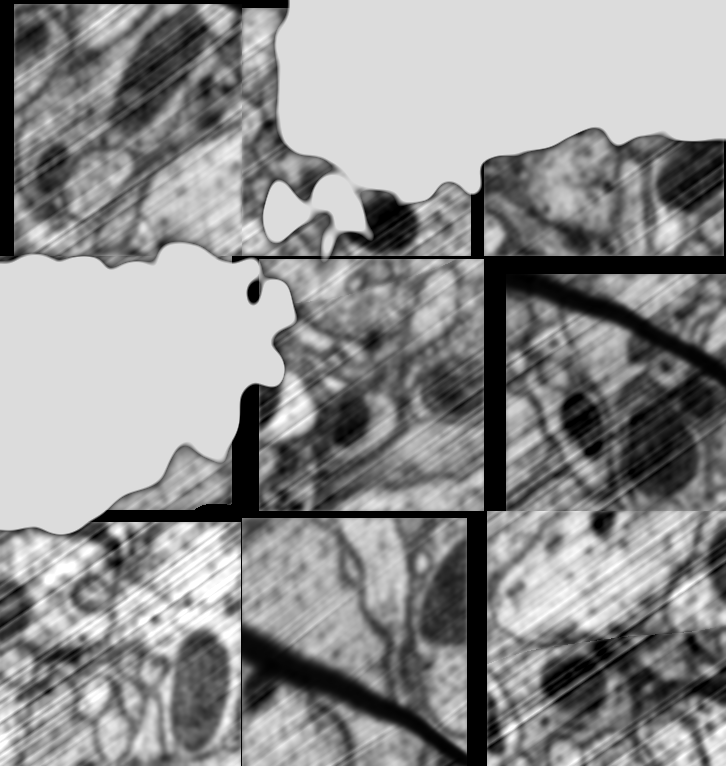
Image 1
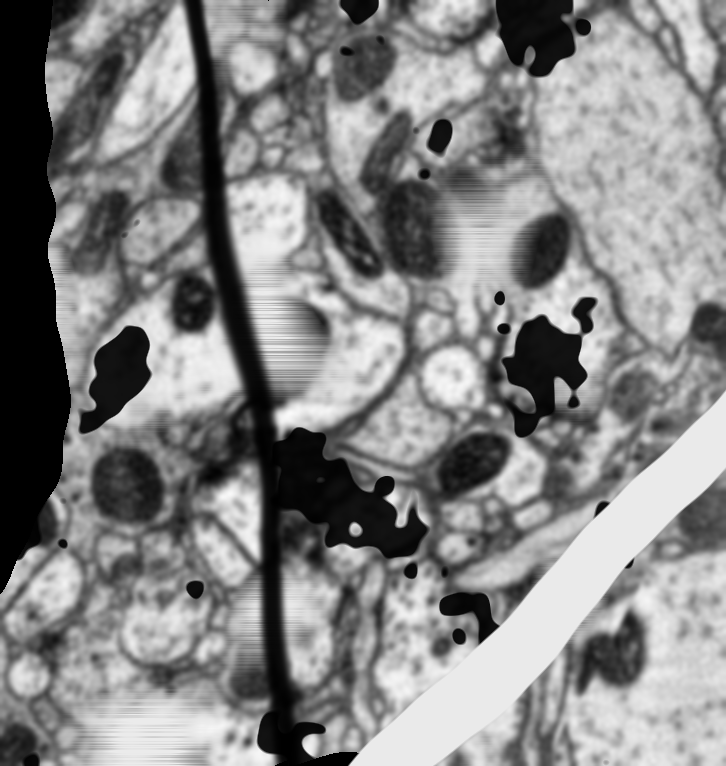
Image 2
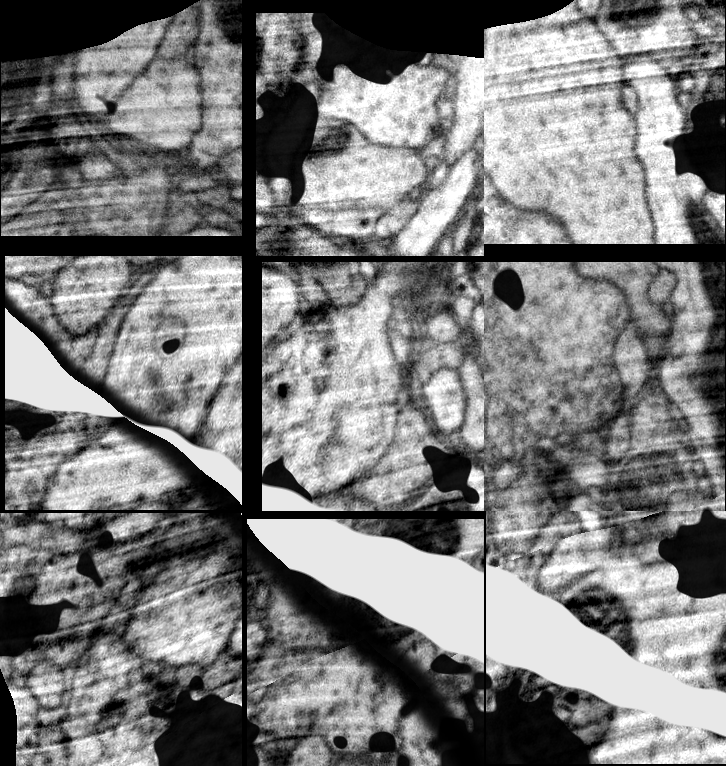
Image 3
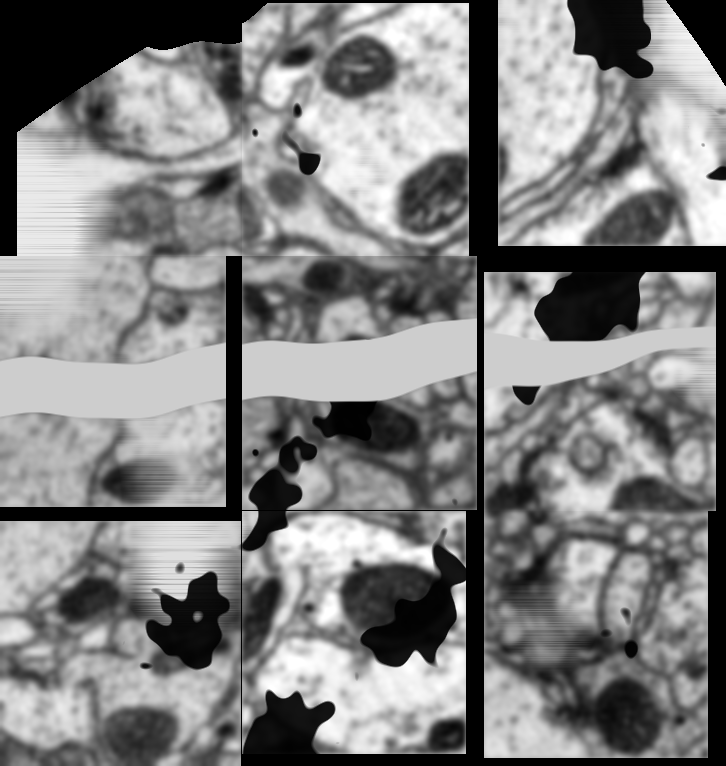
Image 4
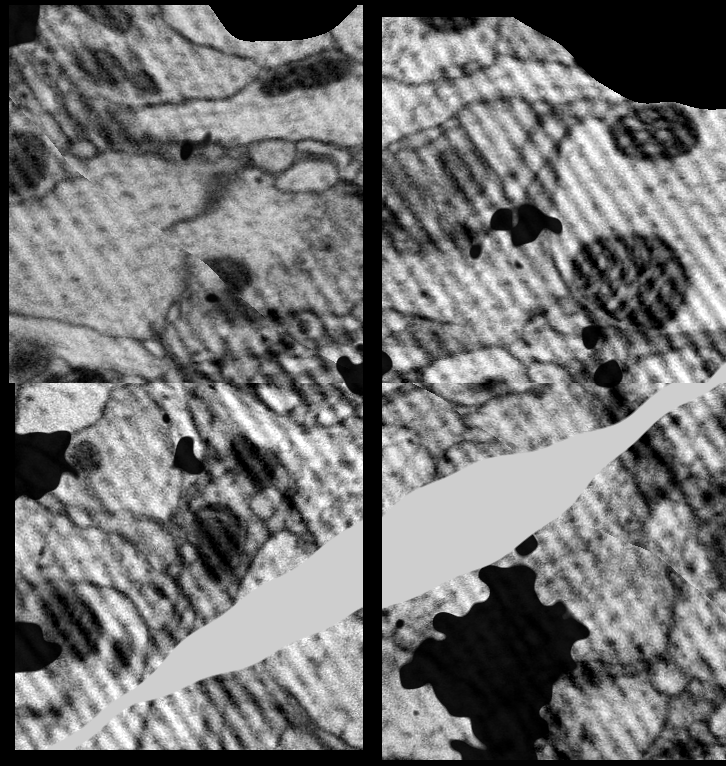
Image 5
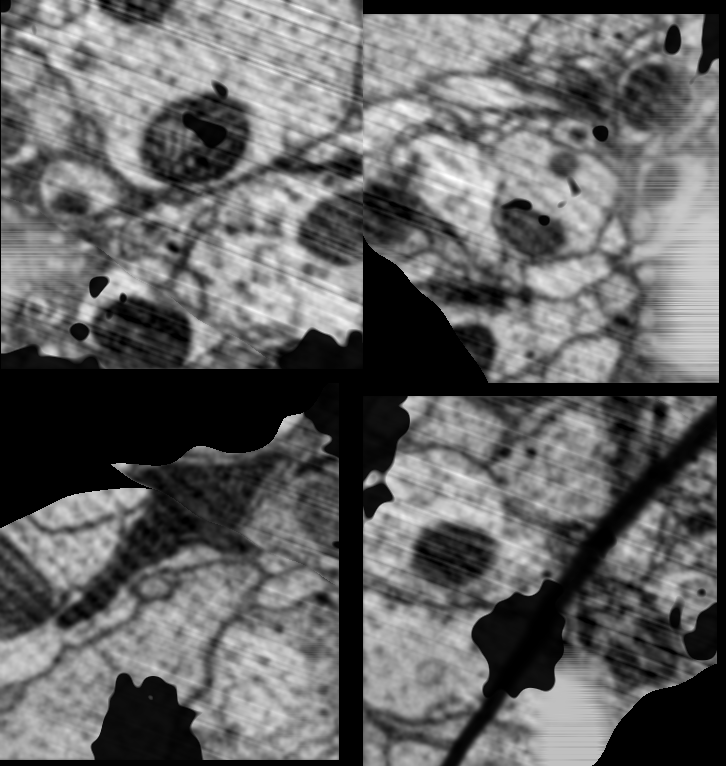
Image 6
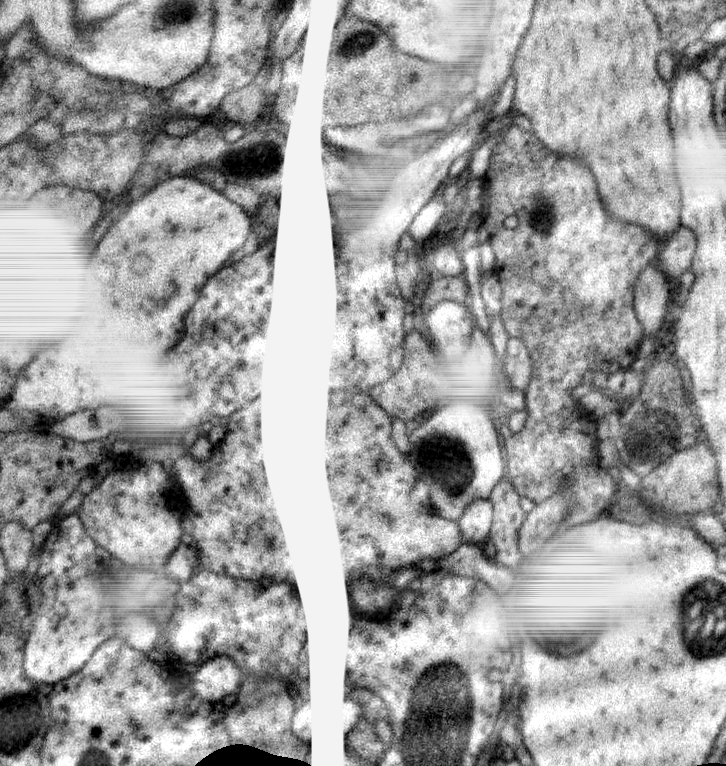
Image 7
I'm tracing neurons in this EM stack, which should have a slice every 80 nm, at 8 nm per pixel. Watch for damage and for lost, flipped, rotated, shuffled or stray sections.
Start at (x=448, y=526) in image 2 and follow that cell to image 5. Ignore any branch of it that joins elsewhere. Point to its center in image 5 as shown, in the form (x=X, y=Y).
(x=553, y=378)

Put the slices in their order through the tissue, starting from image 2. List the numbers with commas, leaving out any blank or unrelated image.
2, 4, 1, 6, 3, 7, 5

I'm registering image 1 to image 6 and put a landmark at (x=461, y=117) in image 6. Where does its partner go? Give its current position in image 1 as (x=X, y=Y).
(x=706, y=312)

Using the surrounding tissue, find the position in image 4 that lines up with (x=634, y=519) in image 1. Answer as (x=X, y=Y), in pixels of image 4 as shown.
(x=427, y=704)

